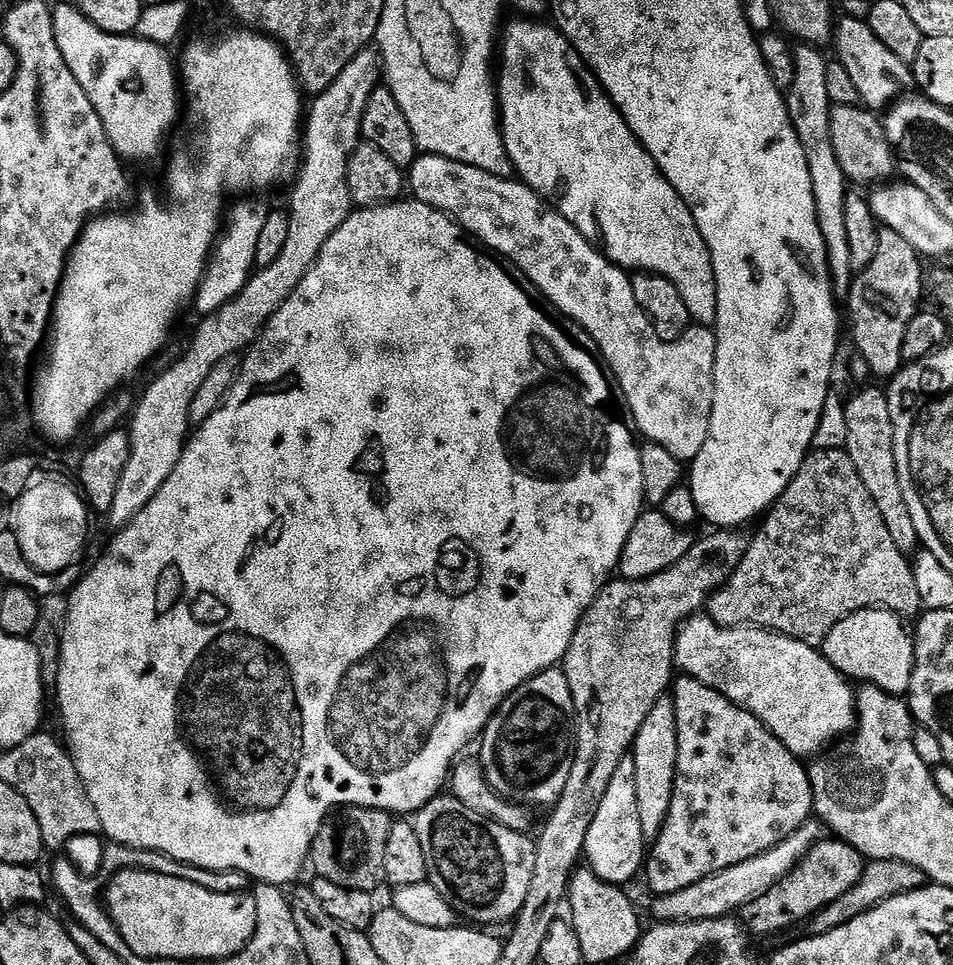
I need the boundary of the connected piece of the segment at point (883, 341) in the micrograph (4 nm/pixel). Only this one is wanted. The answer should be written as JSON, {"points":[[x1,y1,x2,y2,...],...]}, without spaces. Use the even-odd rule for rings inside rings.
{"points":[[881,227,874,262,855,273,852,289,846,297,846,320,852,323,852,340,856,343,856,352,866,362,873,377,891,378,904,364,902,337,906,334,906,326,910,326,910,318,921,311,920,299,924,296,924,284,926,288,926,272,924,276,924,268,920,263,920,253,914,250,914,246,910,246,910,242,906,242,906,238,894,234,894,230]]}

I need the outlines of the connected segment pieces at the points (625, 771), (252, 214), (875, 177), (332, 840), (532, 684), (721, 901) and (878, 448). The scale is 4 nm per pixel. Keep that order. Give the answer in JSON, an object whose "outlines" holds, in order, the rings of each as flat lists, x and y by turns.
{"outlines":[[[625,758,618,770,614,770,614,778,610,778,610,786,606,786,602,806,598,806,598,814,594,814,594,822,590,822,590,834,586,834,583,859,587,867,591,868,594,874,598,874,598,878,608,884,621,886,628,886,639,872,641,875,645,867,646,841,642,834,642,821,638,818,634,762,631,758]],[[244,198,240,205,232,212,232,217,227,217,226,227,219,237,214,248,214,255,211,257,208,270,201,280,194,308,200,311,201,317,210,316,219,311,220,308,227,308,231,305,232,299,248,284,248,277,254,271,256,257,261,251,262,245,262,222,266,222,270,211,269,205,255,204,255,199]],[[863,106,833,107,830,114,830,138,834,142,834,154,838,154,838,163,853,185,876,186,893,179,897,171,896,153,884,129,883,119,875,111]],[[341,807,318,830,312,843,310,868,316,876,346,886,346,890,375,893,376,887,385,883,386,842,390,842,393,823,393,817,381,808]],[[548,668,509,694,492,715,479,744,484,780,493,792,532,810,556,805,566,790,576,751,576,711,564,671]],[[809,818,798,831,787,836,778,846,754,858,746,858,746,862,738,862,738,866,726,866,726,870,718,870,702,878,702,882,694,882,694,886,686,886,674,894,656,896,652,904,655,919,676,924,679,920,722,920,731,917,751,900,770,890,770,886,786,878,788,871,821,839,822,825,819,819]],[[860,386,856,393,852,397,847,397,845,403,845,416,846,416,846,442,844,444,844,451,847,452,850,462,854,462,854,470,858,470,859,476,862,477,862,482,866,485,866,490,870,490,870,498,874,498,874,506,878,506,878,514,882,514,882,522,886,522,886,531,890,534,890,538,894,538,894,546,898,546,898,550,905,554,912,554,921,547,920,544,920,528,916,525,916,516,912,513,912,508,908,505,908,496,904,493,904,484,900,481,900,468,902,472,902,460,896,457,898,453,898,445,896,442,896,427,892,421,892,415,890,414,890,402,888,401,888,393,883,387,881,388,864,388,868,386]]]}

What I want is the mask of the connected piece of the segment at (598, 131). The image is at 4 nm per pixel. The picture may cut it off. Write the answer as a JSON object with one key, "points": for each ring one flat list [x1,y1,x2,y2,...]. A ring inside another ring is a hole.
{"points":[[516,18,512,25,502,32,502,43,498,48,498,107,500,109,500,133,506,146,506,154,512,163,513,173,523,183,532,188,542,197,545,204,559,212,566,222,570,222,584,235,590,243,599,246,606,259,625,270,636,272,651,272,654,276,664,276,682,294,682,302,686,302,686,310,690,310,693,321,700,326,712,326,716,323,718,314,718,282,714,282,714,266,710,258,710,250,694,222,694,214,688,204,680,197,678,190,670,186,660,168,650,158,650,154,638,142,638,138,630,130,630,126,622,118,622,114,614,106,614,102,604,93,604,88,597,82,596,75,589,70,584,59,576,53,576,48,564,37,563,32,551,23,541,22,536,18]]}

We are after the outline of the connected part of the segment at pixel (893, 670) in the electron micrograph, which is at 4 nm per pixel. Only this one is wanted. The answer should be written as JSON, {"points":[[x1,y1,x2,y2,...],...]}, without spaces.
{"points":[[884,608,858,610,842,618,824,639,822,651,831,664,849,681,872,684,892,696,907,697,916,665,916,645,905,617]]}

